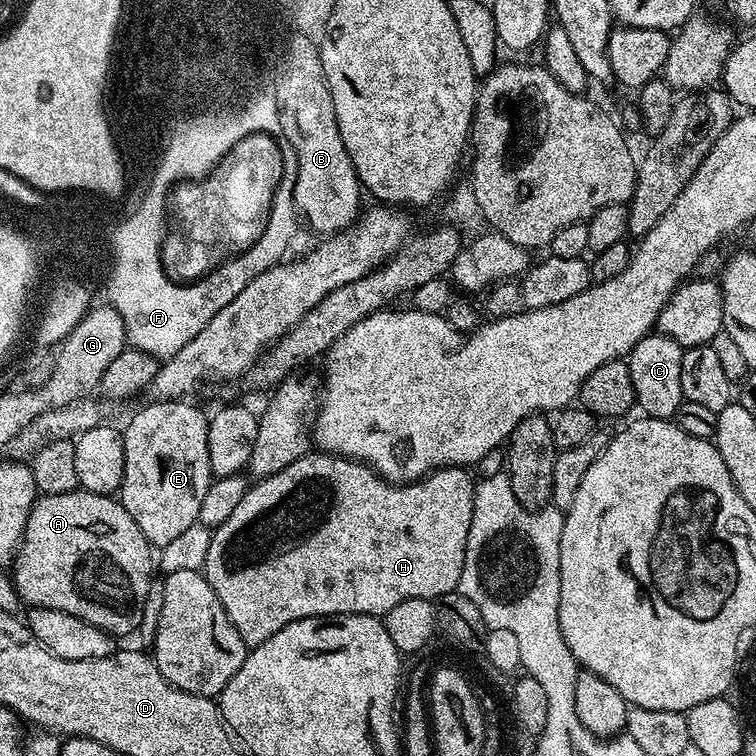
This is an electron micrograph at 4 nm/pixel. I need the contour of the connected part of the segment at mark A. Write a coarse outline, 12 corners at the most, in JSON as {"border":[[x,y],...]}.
{"border":[[41,495],[10,565],[25,605],[113,638],[153,545],[112,496]]}

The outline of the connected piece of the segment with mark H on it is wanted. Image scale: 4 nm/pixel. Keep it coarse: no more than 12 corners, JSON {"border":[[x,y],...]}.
{"border":[[309,450],[240,508],[320,524],[248,568],[217,528],[202,569],[254,649],[311,616],[383,618],[457,591],[463,467],[393,484]]}

